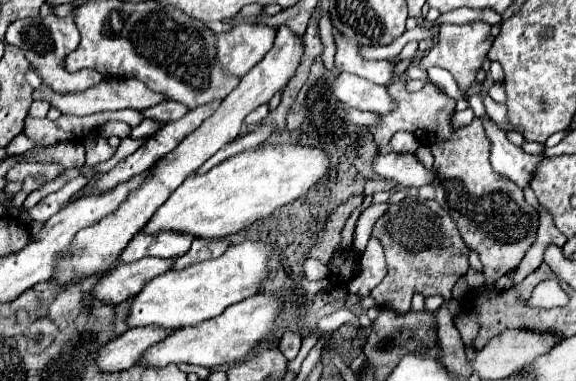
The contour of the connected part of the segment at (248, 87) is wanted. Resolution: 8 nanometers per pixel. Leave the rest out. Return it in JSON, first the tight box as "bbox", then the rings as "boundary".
{"bbox":[53,27,305,283],"boundary":[[[281,27],[277,31],[271,51],[247,75],[241,77],[239,85],[223,99],[221,107],[201,123],[197,131],[187,135],[187,139],[181,141],[179,147],[175,147],[169,155],[165,155],[165,159],[157,163],[157,171],[153,171],[153,175],[139,187],[139,191],[133,191],[133,195],[129,195],[129,199],[125,199],[125,203],[121,203],[121,207],[113,215],[109,215],[109,219],[103,219],[93,227],[81,229],[75,235],[71,255],[59,263],[57,275],[53,275],[53,279],[59,283],[67,283],[73,277],[85,277],[105,271],[113,261],[117,261],[117,255],[127,247],[133,235],[145,227],[145,223],[153,217],[153,211],[157,211],[157,207],[161,207],[167,201],[167,197],[183,183],[183,179],[191,175],[197,167],[201,167],[201,163],[205,163],[225,143],[239,135],[241,123],[247,117],[247,113],[251,113],[263,103],[269,103],[269,99],[289,83],[289,79],[295,75],[301,63],[303,51],[305,51],[303,39],[289,31],[289,27]]]}

